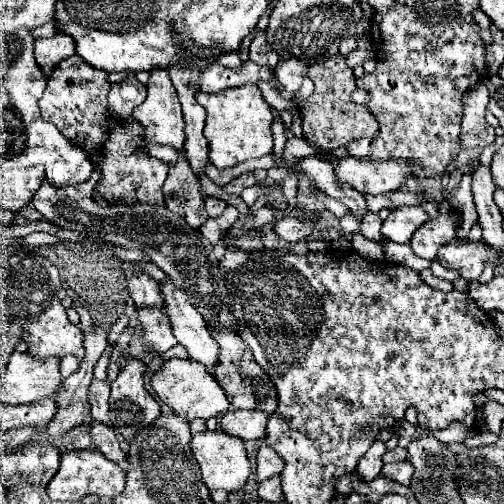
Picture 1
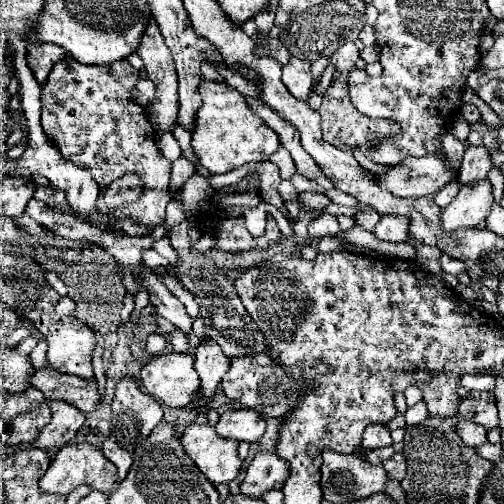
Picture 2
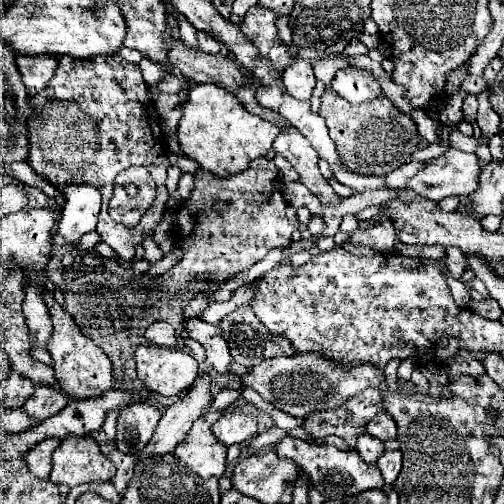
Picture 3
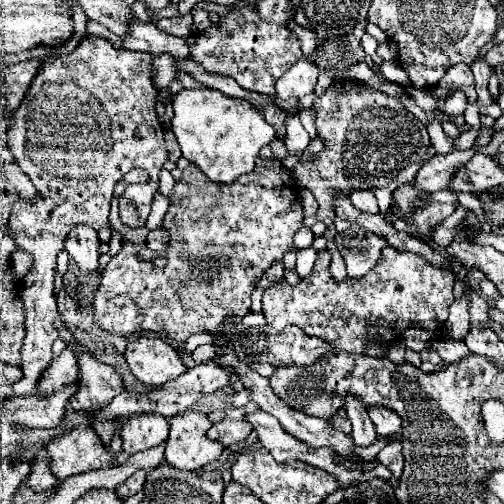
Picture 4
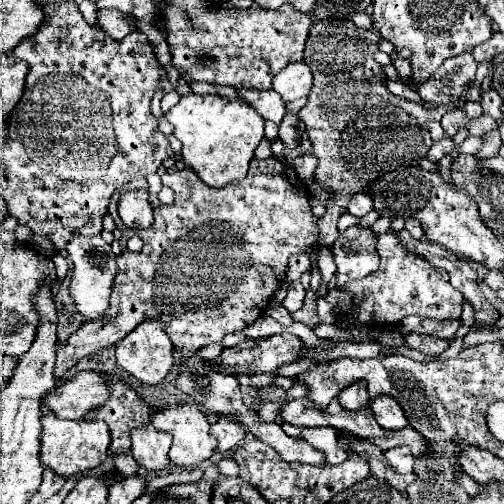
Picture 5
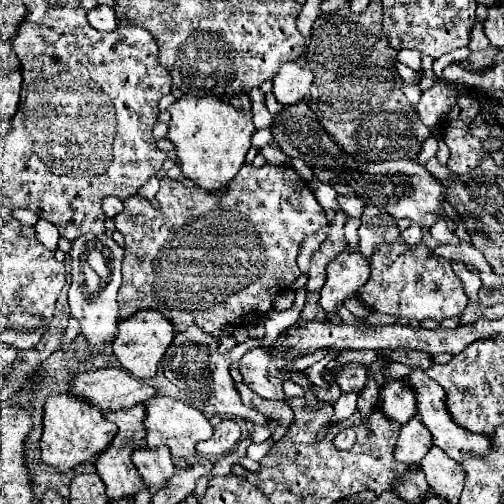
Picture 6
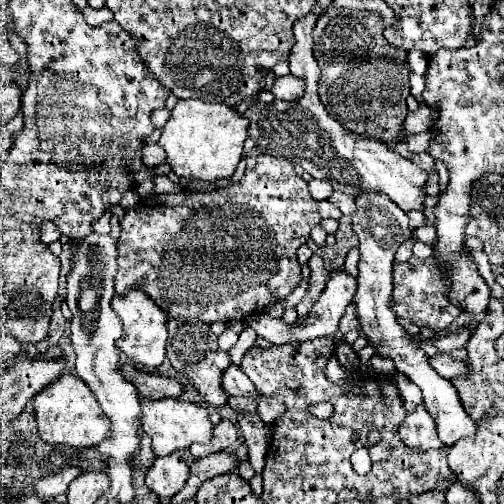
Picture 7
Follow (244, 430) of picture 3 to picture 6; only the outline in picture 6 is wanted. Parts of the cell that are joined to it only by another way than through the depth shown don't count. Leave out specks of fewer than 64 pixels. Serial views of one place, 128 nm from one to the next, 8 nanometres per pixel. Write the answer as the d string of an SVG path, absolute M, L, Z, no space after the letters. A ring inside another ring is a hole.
M224 418L216 428L214 428L214 436L206 442L200 442L196 446L196 450L204 456L222 456L222 454L228 454L234 444L240 440L242 432L240 432L240 426L236 424L236 420L230 420L230 418Z

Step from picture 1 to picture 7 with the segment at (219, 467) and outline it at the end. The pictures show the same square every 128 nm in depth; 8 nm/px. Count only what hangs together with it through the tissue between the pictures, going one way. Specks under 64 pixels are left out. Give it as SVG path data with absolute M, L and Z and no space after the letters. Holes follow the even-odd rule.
M140 398L140 404L144 412L142 430L152 438L152 450L156 456L182 452L192 442L208 442L212 438L212 424L208 420L208 412L200 404L184 402L180 398L160 398L160 400Z

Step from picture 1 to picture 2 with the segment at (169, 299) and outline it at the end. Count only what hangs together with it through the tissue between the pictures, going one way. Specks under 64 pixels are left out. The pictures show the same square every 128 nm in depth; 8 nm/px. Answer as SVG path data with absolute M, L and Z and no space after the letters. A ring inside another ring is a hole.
M208 340L204 344L200 344L196 348L196 362L194 368L200 376L200 392L198 392L198 400L206 400L212 398L222 376L228 372L230 368L230 358L224 356L224 352L220 350L220 346L214 340Z

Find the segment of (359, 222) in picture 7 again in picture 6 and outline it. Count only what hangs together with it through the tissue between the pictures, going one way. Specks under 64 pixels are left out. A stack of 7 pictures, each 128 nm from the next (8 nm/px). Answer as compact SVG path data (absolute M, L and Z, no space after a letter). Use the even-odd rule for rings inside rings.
M366 206L360 222L362 224L358 228L358 252L368 262L372 260L372 248L376 248L376 244L388 244L388 240L398 240L402 234L396 218L388 216L388 212L382 212L376 206ZM414 368L410 374L408 374L408 380L410 384L414 386L416 390L416 396L418 396L418 414L422 418L422 422L426 424L426 428L430 430L432 438L434 438L434 444L444 450L452 460L458 460L466 454L466 452L474 452L478 456L484 456L488 450L490 450L490 440L486 436L480 436L476 432L468 432L466 428L460 428L452 416L448 416L448 408L444 408L444 390L440 388L440 384L436 384L436 380L428 378L426 372Z

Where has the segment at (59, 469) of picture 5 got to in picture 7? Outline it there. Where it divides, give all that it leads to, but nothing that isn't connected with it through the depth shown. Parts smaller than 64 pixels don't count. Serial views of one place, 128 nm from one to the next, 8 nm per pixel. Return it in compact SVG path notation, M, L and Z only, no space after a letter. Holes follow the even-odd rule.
M64 374L48 388L34 396L34 414L38 422L38 434L48 444L64 444L72 448L88 448L100 444L110 432L110 420L104 416L92 390L74 374Z

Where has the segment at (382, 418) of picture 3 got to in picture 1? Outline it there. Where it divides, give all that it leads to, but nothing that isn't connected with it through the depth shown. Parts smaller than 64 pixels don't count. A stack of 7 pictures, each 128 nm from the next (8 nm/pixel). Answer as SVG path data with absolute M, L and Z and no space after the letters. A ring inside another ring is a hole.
M374 440L372 448L358 460L356 472L364 478L364 480L372 480L380 474L382 470L382 454L386 452L386 444L382 440Z

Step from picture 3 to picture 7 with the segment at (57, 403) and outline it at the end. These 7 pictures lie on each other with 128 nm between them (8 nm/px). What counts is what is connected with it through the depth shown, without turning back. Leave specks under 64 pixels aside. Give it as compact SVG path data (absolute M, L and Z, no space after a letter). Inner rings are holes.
M261 154L257 157L257 164L254 170L246 170L242 180L228 186L228 188L218 188L214 192L202 192L202 190L180 190L176 194L154 194L150 198L140 200L134 208L130 208L126 212L126 216L120 220L122 226L122 234L118 240L118 258L116 258L116 280L114 280L114 288L118 294L124 294L128 286L140 288L144 290L162 310L166 310L170 316L180 316L180 318L188 318L188 316L196 316L200 320L204 320L206 324L214 322L214 320L244 320L246 316L250 316L252 312L262 312L262 308L284 300L302 280L302 272L300 272L300 264L298 258L294 256L296 250L308 242L310 238L310 230L320 222L320 214L318 214L318 202L310 196L308 186L304 184L302 178L296 176L296 172L292 170L290 162L285 158L276 158L276 156L264 156Z

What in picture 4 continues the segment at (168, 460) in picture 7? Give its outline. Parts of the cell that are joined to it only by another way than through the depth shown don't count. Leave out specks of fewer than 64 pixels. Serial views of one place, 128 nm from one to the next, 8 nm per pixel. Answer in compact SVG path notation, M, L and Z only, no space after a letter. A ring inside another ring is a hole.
M160 414L130 416L122 426L122 440L128 456L152 446L160 446L168 440L168 422Z

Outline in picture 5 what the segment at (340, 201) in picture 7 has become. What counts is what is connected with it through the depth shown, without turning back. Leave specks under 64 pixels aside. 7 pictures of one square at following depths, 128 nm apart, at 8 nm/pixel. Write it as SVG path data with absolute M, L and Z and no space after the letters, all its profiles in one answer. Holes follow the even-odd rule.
M356 192L356 194L352 194L346 210L350 214L354 214L356 218L362 218L372 210L372 198L368 194L364 194L364 192Z

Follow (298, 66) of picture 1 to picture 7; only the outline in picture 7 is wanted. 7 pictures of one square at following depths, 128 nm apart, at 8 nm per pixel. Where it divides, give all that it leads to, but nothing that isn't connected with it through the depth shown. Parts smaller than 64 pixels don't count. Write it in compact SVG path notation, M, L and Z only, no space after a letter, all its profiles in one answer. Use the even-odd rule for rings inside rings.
M292 74L288 76L280 76L274 80L274 86L270 90L276 98L280 100L300 100L304 96L304 80L302 78L296 78Z

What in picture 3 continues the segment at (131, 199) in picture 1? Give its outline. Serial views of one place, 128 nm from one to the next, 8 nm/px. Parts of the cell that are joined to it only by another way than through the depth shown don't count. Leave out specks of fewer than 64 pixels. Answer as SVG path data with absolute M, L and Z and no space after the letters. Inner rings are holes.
M118 54L112 56L92 56L88 60L80 60L74 56L58 56L58 68L54 72L54 78L48 82L48 86L30 98L30 108L32 116L28 118L28 164L34 168L34 172L48 180L54 188L60 192L60 184L68 184L72 180L74 184L96 184L96 188L102 194L102 210L98 218L100 226L100 236L102 240L116 250L122 262L132 262L134 258L134 246L140 244L150 228L154 228L160 222L160 216L166 208L168 200L168 190L164 186L166 182L166 168L170 166L168 154L164 152L164 142L162 142L162 126L160 126L160 116L154 108L154 102L150 98L150 88L146 86L140 66L130 64ZM84 116L92 118L96 122L94 132L84 128ZM126 166L146 166L152 172L154 182L158 184L156 190L156 200L144 212L142 222L136 228L126 228L124 224L116 224L108 216L108 202L112 198L114 190L114 178L126 168Z

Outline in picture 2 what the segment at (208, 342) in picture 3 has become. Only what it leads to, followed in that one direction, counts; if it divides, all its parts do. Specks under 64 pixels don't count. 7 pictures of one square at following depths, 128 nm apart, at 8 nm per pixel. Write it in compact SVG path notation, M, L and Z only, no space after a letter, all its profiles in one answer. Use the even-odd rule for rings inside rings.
M146 270L142 274L142 280L150 290L150 304L156 306L158 316L170 320L184 334L190 334L192 332L192 318L188 316L188 312L182 306L182 302L152 272Z

